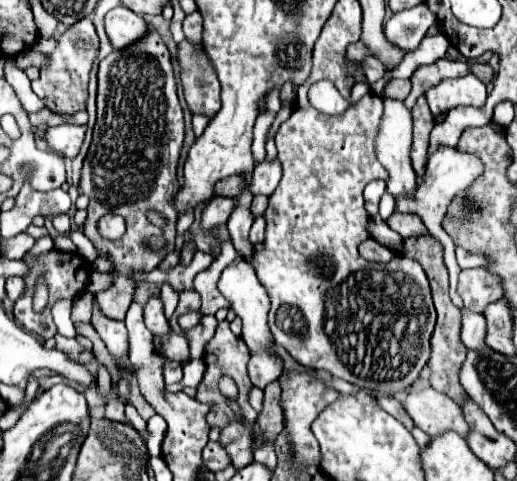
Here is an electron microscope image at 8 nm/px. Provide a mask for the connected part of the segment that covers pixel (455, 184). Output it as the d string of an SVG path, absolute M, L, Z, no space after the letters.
M442 147L438 153L434 153L430 157L430 161L426 165L426 173L422 177L418 177L416 191L412 191L410 195L400 195L398 201L396 201L396 209L394 209L394 213L416 213L416 215L420 216L430 235L444 247L444 262L448 269L450 282L449 295L452 303L460 310L462 310L464 304L457 293L458 276L461 268L455 257L456 246L446 231L440 227L440 223L442 223L442 219L444 219L444 215L447 213L450 199L456 193L460 193L462 189L466 189L480 173L482 173L482 163L474 155L464 155L464 153L458 153L456 149Z

